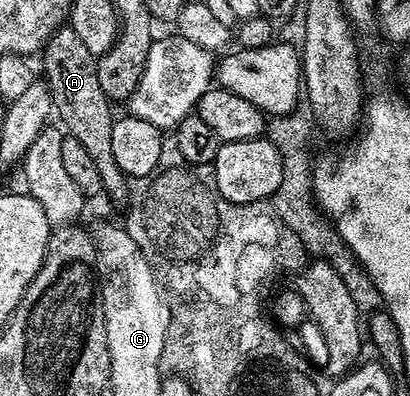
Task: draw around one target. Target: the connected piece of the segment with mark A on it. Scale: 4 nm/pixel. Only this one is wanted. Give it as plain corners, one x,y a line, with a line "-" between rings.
71,25
59,26
48,38
42,47
44,54
44,75
42,81
48,86
52,97
52,108
55,117
60,117
59,125
74,139
86,148
90,160
98,164
98,172
105,195
118,194
118,186
110,182
112,178
125,178
126,176
114,164
114,152
110,145
110,132
114,121
113,107
102,92
102,84
98,84
97,55
92,54
82,40
75,34

